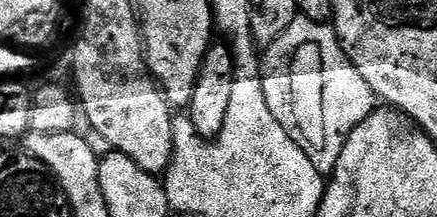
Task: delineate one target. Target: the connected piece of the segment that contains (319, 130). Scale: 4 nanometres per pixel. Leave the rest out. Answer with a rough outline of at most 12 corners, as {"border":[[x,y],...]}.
{"border":[[300,16],[262,58],[281,129],[322,175],[376,109],[333,25]]}

